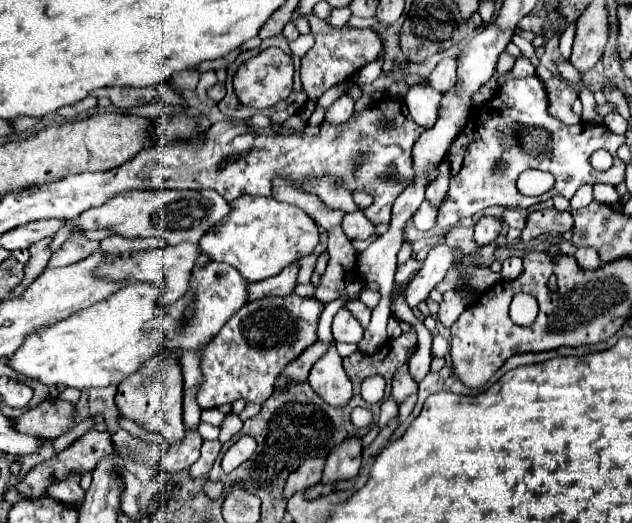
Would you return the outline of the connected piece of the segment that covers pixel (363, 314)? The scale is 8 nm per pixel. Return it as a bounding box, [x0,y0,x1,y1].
[346,300,370,328]

